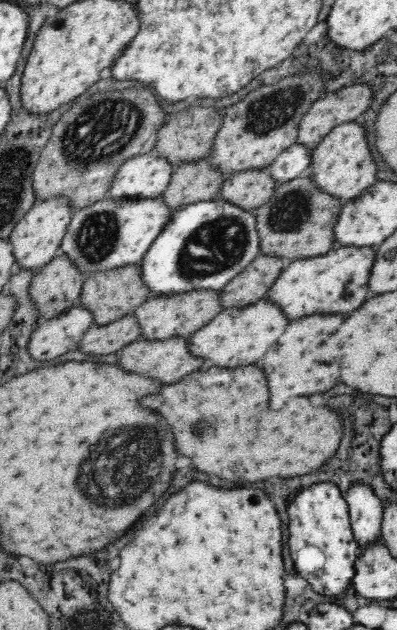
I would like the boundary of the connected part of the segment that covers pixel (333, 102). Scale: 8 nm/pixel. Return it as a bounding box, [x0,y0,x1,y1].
[297,83,372,150]

